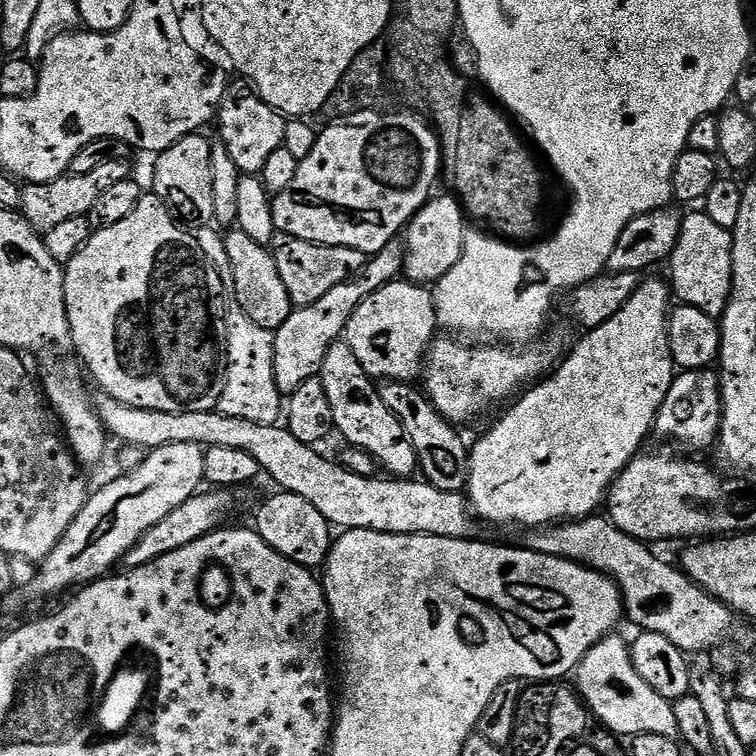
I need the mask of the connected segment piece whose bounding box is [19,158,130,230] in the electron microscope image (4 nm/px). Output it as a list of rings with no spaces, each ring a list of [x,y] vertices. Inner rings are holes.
[[[105,159],[97,168],[90,170],[90,174],[77,176],[65,174],[57,180],[50,180],[45,184],[25,183],[20,190],[20,207],[25,220],[37,230],[53,228],[58,222],[64,222],[75,216],[87,217],[91,213],[94,202],[102,196],[103,191],[114,182],[129,179],[130,172],[120,160]]]

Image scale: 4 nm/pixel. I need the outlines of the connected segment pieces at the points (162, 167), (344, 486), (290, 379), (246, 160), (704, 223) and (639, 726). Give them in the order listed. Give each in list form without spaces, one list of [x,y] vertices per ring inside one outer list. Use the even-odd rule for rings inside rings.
[[[193,134],[174,142],[155,157],[156,169],[152,172],[151,191],[168,205],[173,220],[181,225],[204,224],[216,212],[218,197],[214,194],[212,181],[212,145],[213,141],[207,140],[204,134]]]
[[[101,395],[98,400],[100,421],[105,426],[109,437],[117,436],[124,444],[133,444],[136,448],[151,450],[158,446],[170,446],[174,442],[190,442],[199,444],[205,449],[214,446],[226,446],[230,450],[242,450],[258,462],[261,473],[269,476],[277,485],[277,489],[298,494],[298,498],[306,498],[322,518],[328,520],[329,525],[340,530],[361,528],[362,530],[378,530],[390,534],[414,534],[415,536],[441,536],[442,538],[458,538],[471,540],[477,535],[477,517],[474,515],[468,497],[464,492],[438,490],[438,486],[429,484],[423,478],[362,478],[362,474],[350,474],[335,459],[327,460],[313,445],[298,442],[294,434],[286,426],[262,426],[258,422],[246,422],[246,418],[230,418],[218,411],[210,412],[159,412],[158,410],[142,410],[131,408],[114,398]]]
[[[399,239],[391,240],[382,251],[365,259],[358,273],[359,278],[353,278],[346,284],[334,286],[327,294],[322,294],[318,302],[297,307],[282,322],[282,326],[274,333],[274,378],[278,382],[281,394],[290,394],[302,386],[311,376],[320,371],[320,363],[324,360],[324,351],[337,338],[343,337],[344,328],[350,322],[350,314],[374,290],[391,284],[402,272],[402,244]]]
[[[233,83],[225,91],[218,105],[219,139],[226,146],[237,173],[259,174],[262,166],[266,166],[266,158],[270,158],[270,154],[274,154],[274,150],[284,147],[286,120],[261,96],[257,96],[251,87],[245,86],[243,83],[235,84]]]
[[[702,210],[692,211],[696,212],[682,219],[678,246],[674,246],[670,257],[670,288],[677,301],[719,318],[732,296],[732,232],[718,226],[718,222],[713,222]]]
[[[617,634],[603,636],[592,649],[580,659],[576,667],[574,679],[575,687],[582,697],[587,711],[596,716],[601,725],[617,736],[638,734],[662,734],[671,740],[680,740],[678,722],[674,722],[672,705],[669,700],[662,698],[640,677],[638,670],[634,670],[632,649],[629,641],[623,640]]]

